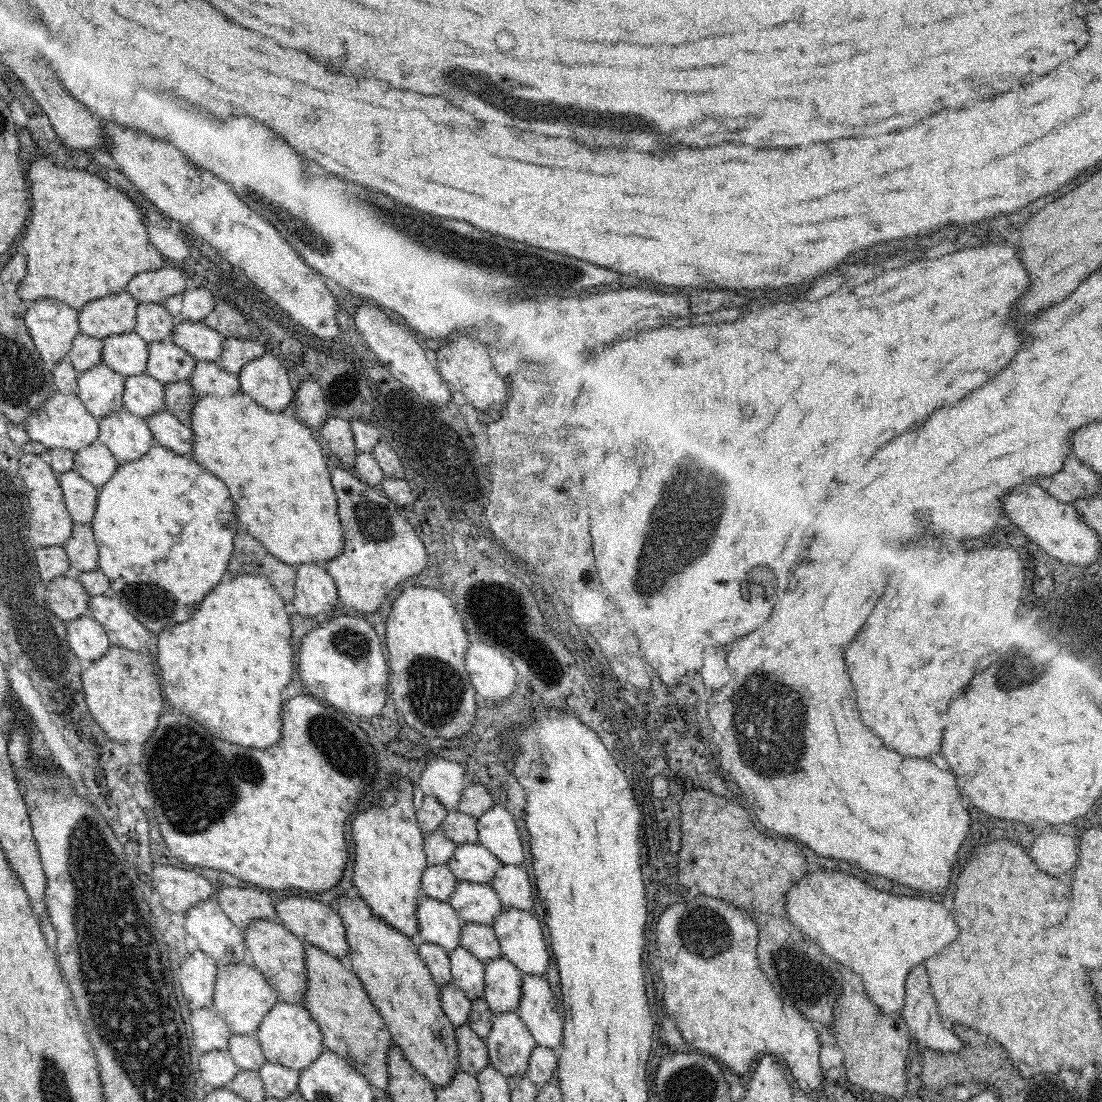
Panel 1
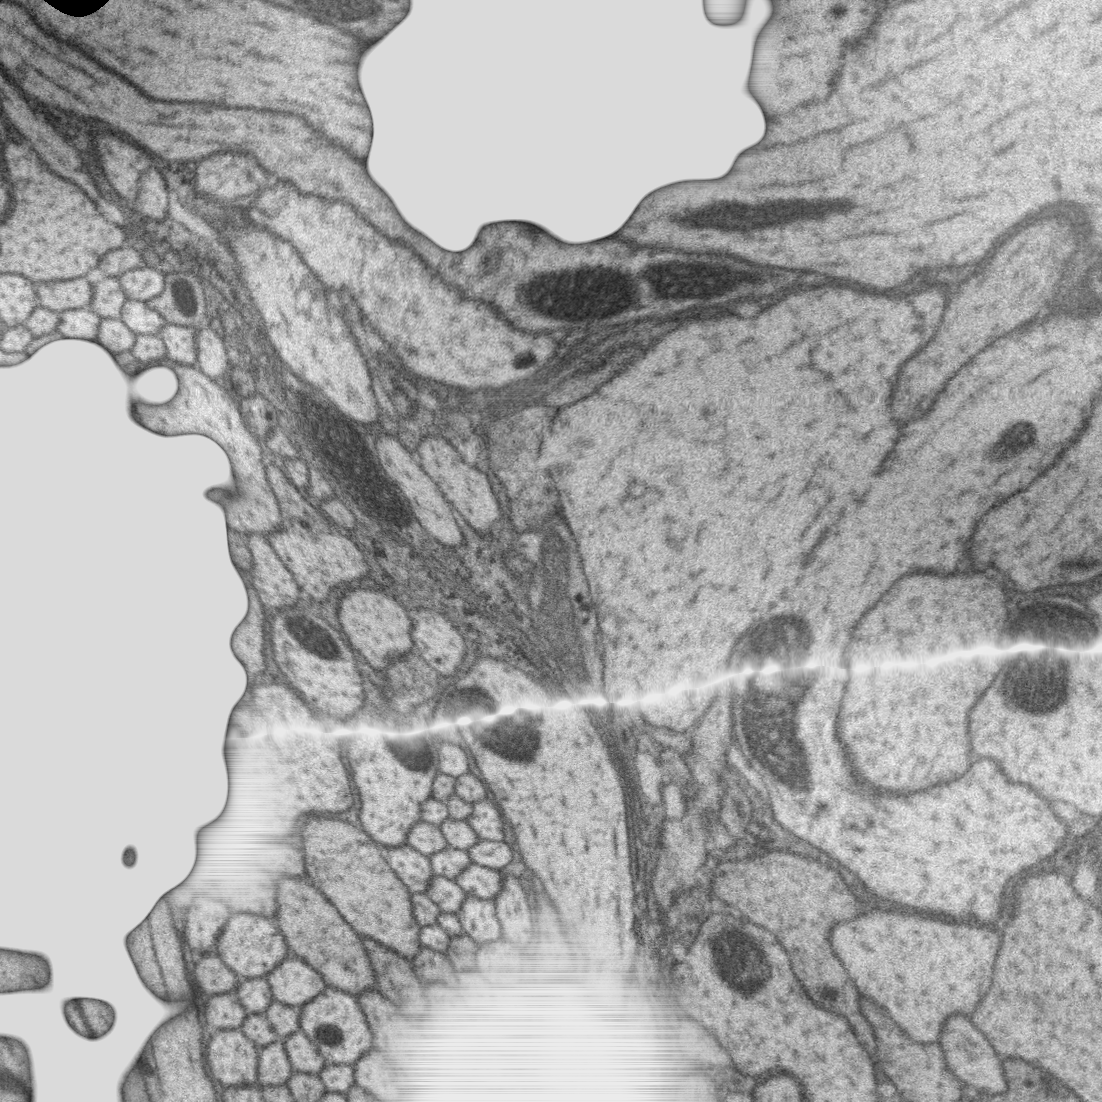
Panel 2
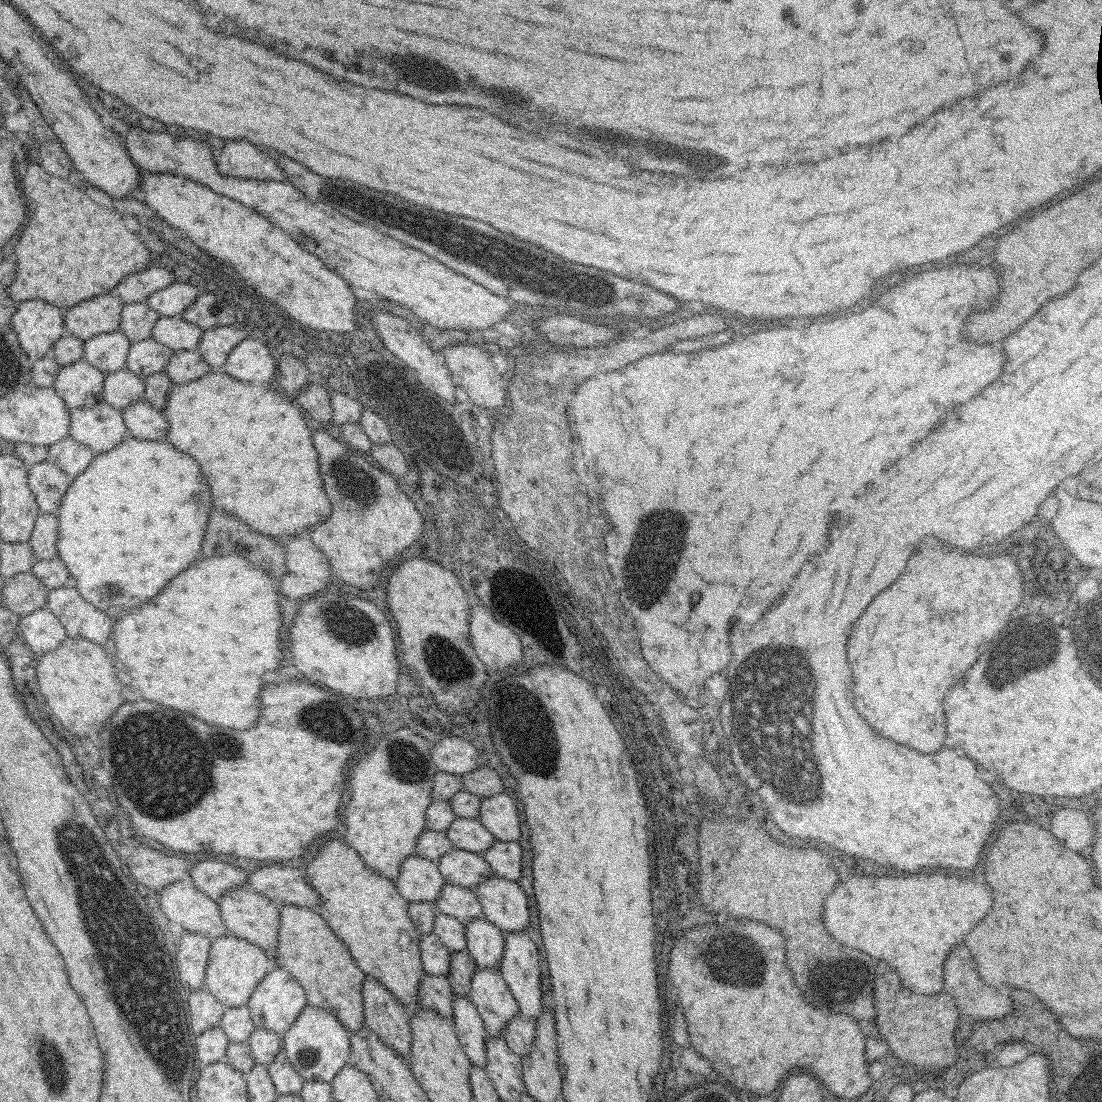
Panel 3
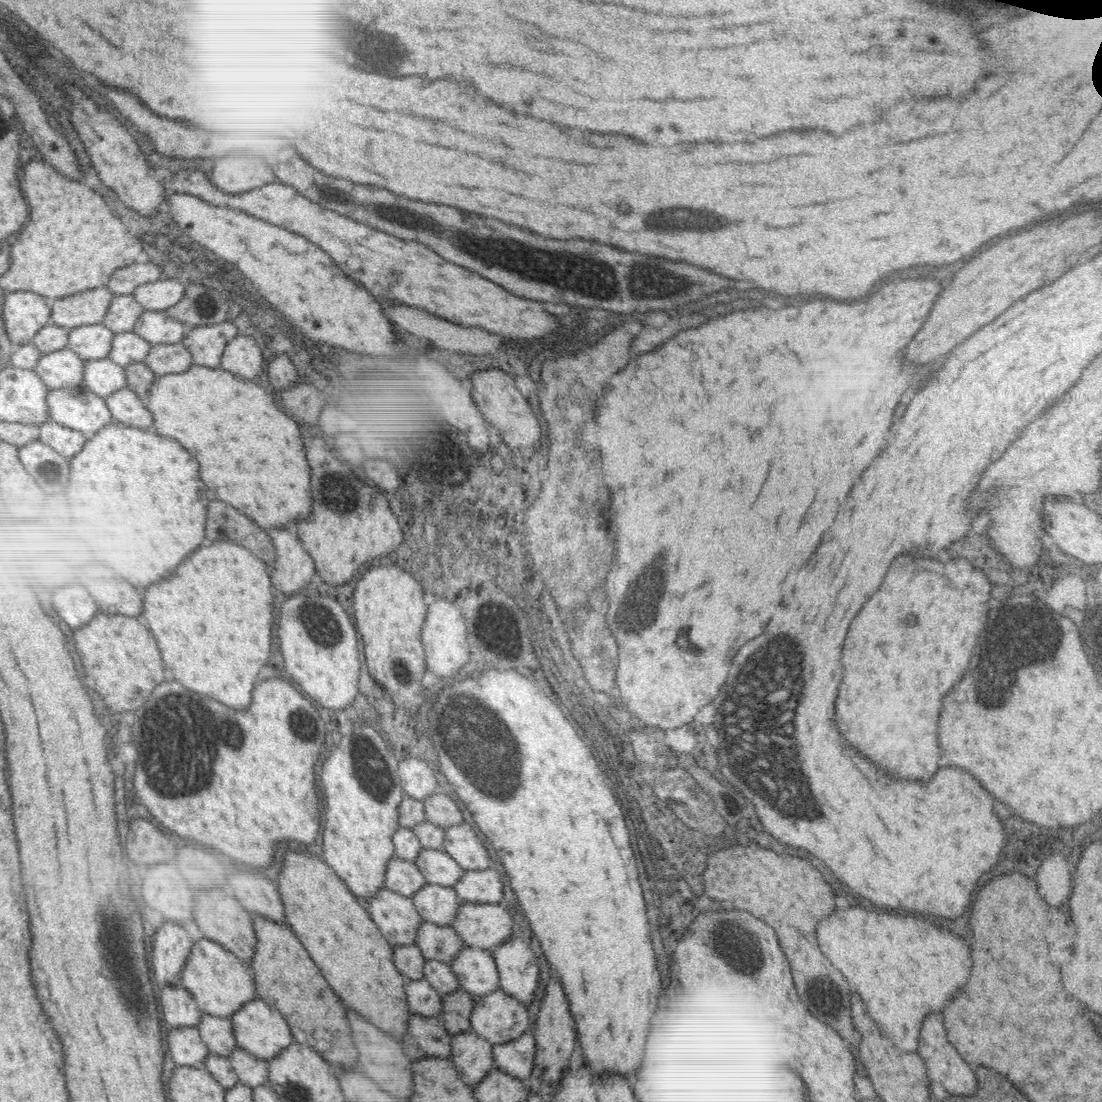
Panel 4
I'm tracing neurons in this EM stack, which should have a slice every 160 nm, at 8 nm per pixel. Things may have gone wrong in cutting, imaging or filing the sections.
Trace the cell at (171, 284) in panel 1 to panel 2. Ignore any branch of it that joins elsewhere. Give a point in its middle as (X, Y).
(115, 262)

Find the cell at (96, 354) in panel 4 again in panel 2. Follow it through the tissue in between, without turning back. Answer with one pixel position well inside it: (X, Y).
(78, 325)

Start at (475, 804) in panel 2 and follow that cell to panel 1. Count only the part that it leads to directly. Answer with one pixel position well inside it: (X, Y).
(496, 830)

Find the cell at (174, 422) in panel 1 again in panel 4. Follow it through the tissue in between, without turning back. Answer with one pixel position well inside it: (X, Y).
(127, 409)

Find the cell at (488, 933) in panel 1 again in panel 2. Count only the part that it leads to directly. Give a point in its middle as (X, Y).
(445, 891)

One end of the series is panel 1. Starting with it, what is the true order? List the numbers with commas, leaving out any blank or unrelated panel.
1, 3, 4, 2

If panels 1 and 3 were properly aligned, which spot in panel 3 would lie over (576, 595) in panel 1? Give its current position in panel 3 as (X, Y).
(583, 589)

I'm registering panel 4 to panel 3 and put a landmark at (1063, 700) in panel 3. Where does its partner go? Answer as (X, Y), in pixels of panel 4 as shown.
(1054, 702)

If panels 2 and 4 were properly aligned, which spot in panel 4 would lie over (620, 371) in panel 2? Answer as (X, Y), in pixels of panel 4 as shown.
(658, 354)

